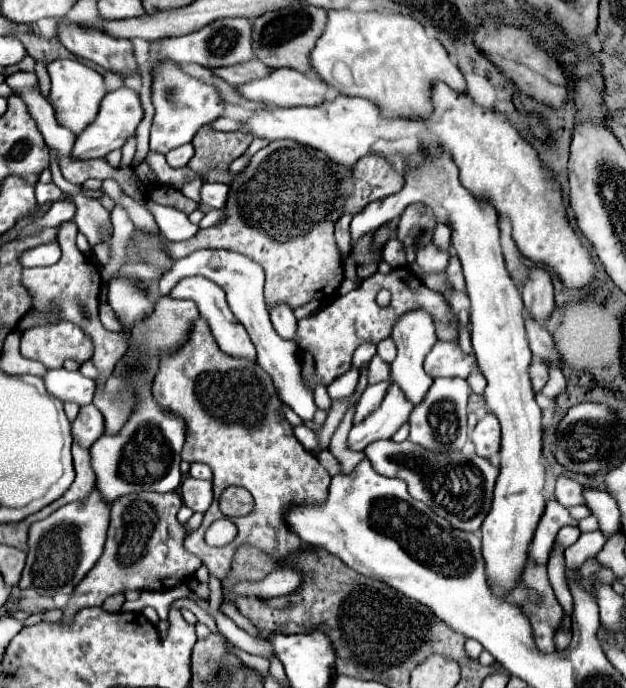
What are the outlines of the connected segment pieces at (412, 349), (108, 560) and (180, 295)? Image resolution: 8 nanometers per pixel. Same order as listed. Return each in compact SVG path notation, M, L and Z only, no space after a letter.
M416 309L416 311L408 311L404 313L392 327L392 335L390 335L398 347L398 355L394 359L394 363L390 365L392 367L392 381L400 385L400 389L406 393L406 397L418 405L418 401L422 401L422 397L426 395L426 391L430 389L432 385L432 379L424 373L422 369L422 363L424 363L424 357L430 353L430 349L434 347L434 343L438 341L436 337L436 325L434 325L434 317L424 311L424 309Z
M142 491L116 499L112 503L112 519L104 553L98 559L98 565L94 565L94 569L78 583L78 589L74 589L62 621L70 621L74 613L84 607L100 607L104 599L114 593L122 593L124 589L166 591L180 585L184 577L192 575L202 561L184 547L188 531L176 519L180 507L182 499L176 491Z
M188 277L188 279L182 279L174 291L170 293L174 299L192 299L196 305L198 305L198 311L200 311L200 317L208 323L216 343L220 345L220 349L228 355L234 355L234 357L246 357L246 359L254 359L256 357L256 349L246 333L246 329L242 327L242 323L238 323L238 319L230 313L230 307L226 305L226 297L222 293L222 289L218 285L214 285L214 281L206 279L206 277Z

